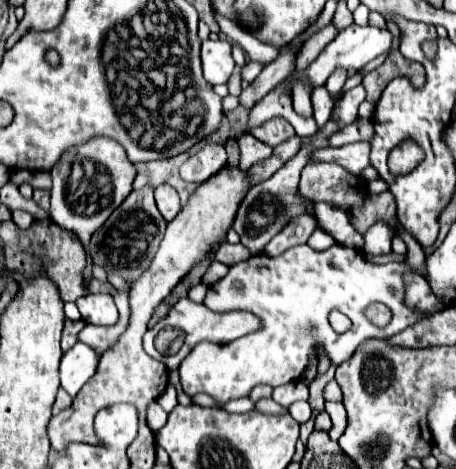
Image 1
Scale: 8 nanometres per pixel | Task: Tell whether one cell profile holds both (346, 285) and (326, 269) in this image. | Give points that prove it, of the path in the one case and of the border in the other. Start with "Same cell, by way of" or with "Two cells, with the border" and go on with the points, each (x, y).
Same cell, by way of (338, 277)

